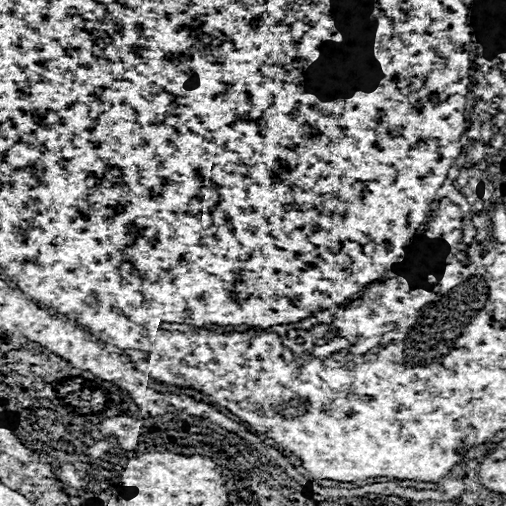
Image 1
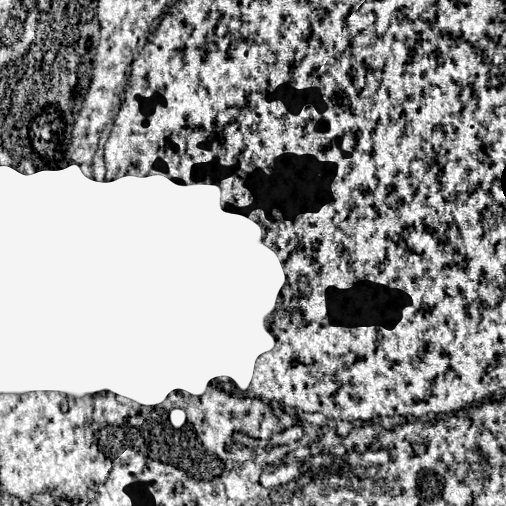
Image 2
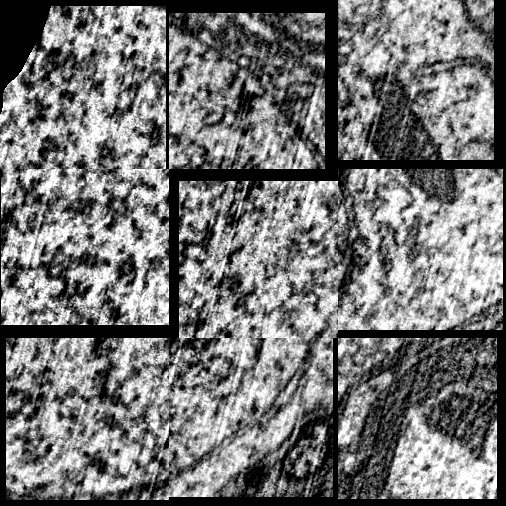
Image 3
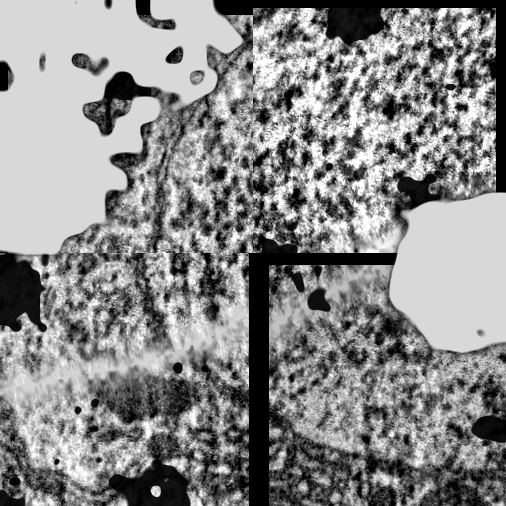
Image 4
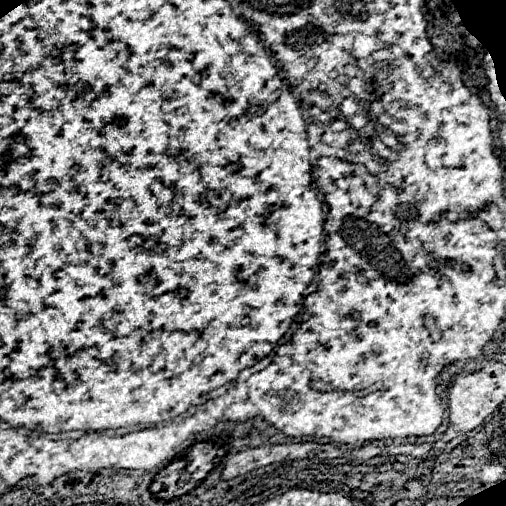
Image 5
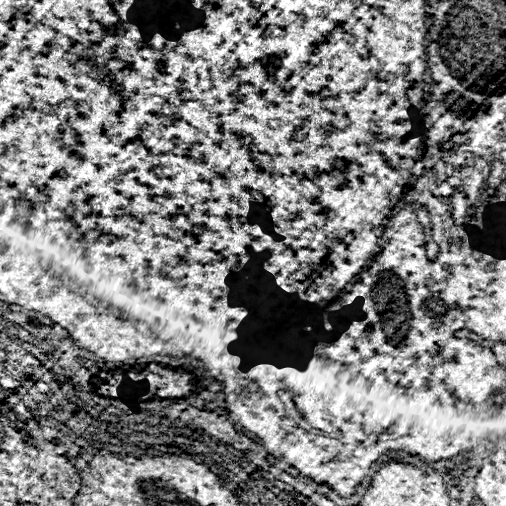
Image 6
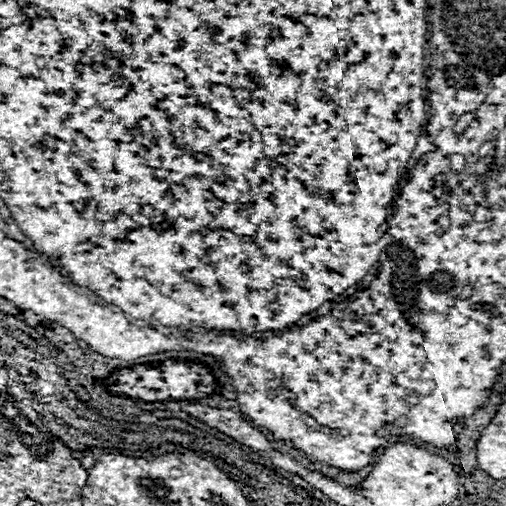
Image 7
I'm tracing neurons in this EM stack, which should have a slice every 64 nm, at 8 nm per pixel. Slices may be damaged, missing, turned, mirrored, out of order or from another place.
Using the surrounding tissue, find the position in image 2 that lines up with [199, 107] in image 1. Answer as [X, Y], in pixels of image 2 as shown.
[364, 164]

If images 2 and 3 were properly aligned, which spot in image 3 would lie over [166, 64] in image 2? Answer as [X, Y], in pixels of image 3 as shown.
[169, 447]

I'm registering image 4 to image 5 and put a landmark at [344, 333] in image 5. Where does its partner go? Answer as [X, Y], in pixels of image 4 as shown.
[108, 321]

